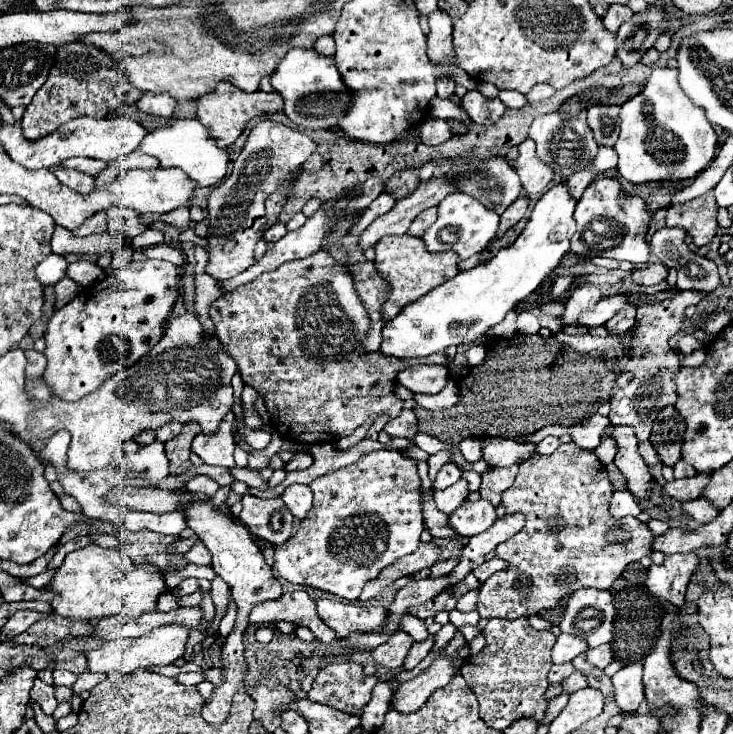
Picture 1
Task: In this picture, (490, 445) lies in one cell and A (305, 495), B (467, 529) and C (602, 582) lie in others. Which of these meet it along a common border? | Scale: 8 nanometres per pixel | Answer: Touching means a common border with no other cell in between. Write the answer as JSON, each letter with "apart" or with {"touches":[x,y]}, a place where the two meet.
{"A":"apart","B":"apart","C":{"touches":[526,461]}}

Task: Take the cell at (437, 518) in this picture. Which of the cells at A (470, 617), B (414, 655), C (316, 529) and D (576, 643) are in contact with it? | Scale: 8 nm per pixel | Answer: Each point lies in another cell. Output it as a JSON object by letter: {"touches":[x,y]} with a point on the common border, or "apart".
{"A":"apart","B":"apart","C":{"touches":[422,511]},"D":"apart"}

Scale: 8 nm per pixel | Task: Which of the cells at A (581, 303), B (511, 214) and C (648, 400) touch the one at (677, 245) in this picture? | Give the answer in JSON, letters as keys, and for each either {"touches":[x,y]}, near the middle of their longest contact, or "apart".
{"A":"apart","B":"apart","C":{"touches":[693,290]}}

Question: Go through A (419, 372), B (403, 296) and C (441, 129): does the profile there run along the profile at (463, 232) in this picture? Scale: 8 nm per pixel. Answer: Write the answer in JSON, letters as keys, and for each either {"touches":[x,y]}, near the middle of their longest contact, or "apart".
{"A":"apart","B":{"touches":[439,251]},"C":"apart"}

